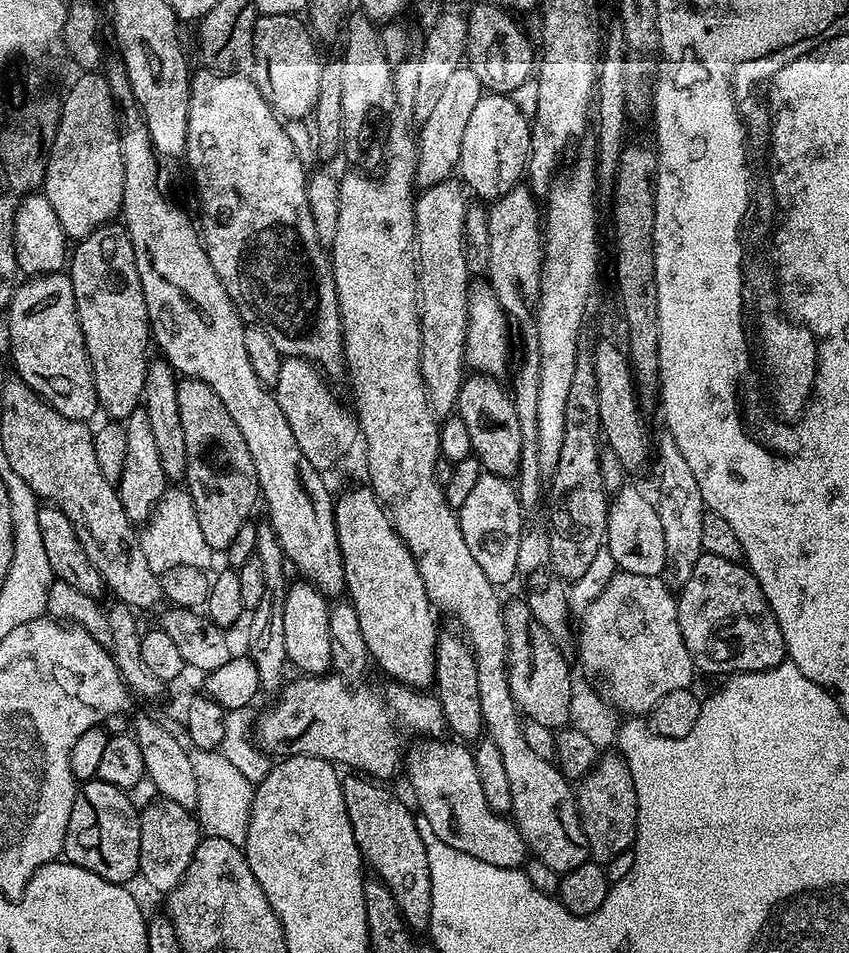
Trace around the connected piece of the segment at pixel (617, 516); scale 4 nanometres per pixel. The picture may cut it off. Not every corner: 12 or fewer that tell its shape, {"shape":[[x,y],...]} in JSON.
{"shape":[[625,486],[608,506],[606,546],[617,569],[668,567],[657,505]]}

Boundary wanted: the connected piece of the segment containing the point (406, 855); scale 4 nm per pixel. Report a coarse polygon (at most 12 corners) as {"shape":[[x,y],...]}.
{"shape":[[343,777],[363,863],[408,927],[430,922],[430,862],[413,809]]}

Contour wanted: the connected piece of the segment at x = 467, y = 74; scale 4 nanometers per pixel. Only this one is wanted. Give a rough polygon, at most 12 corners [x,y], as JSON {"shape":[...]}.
{"shape":[[461,66],[418,128],[421,189],[459,169],[464,131],[485,92]]}

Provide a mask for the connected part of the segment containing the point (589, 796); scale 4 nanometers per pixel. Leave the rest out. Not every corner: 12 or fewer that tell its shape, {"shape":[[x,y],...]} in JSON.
{"shape":[[601,755],[575,793],[595,863],[635,845],[623,756]]}

